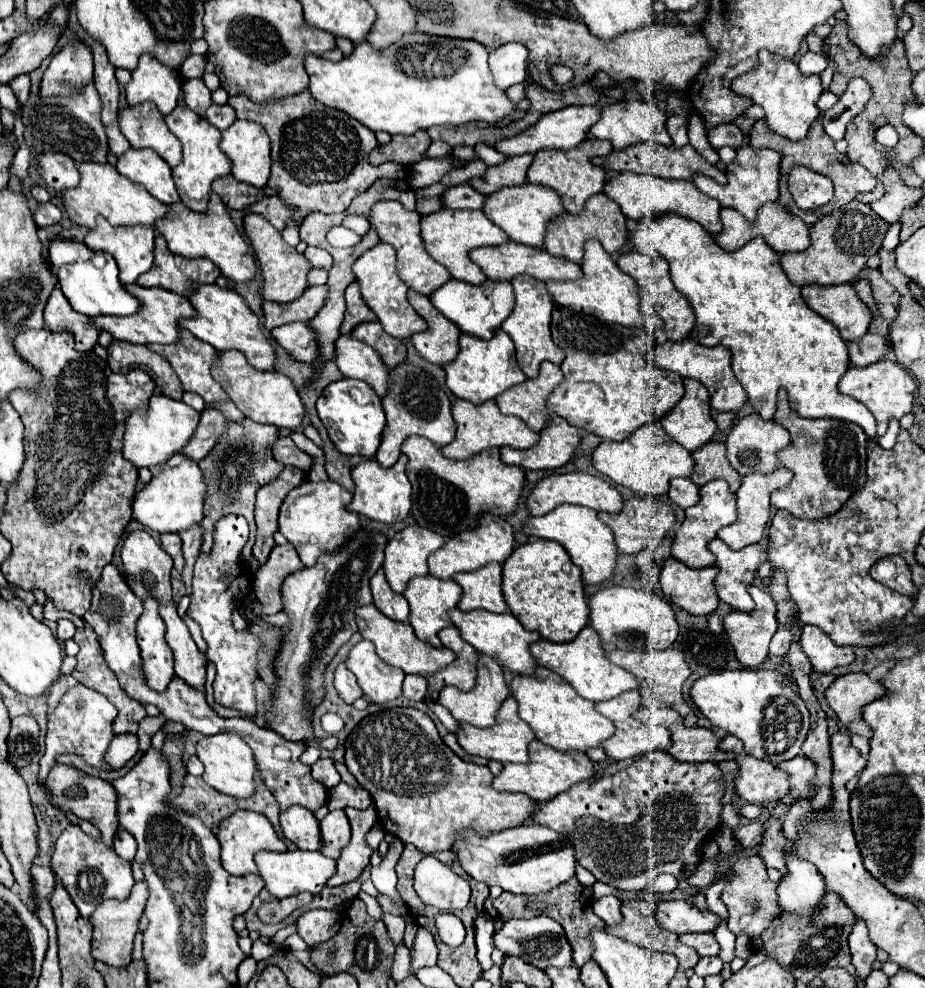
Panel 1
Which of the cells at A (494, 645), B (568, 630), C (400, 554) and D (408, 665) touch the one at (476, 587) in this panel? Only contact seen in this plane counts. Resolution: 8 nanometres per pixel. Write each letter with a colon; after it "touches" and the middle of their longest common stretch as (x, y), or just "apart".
A: touches (481, 609)
B: touches (502, 588)
C: apart
D: apart

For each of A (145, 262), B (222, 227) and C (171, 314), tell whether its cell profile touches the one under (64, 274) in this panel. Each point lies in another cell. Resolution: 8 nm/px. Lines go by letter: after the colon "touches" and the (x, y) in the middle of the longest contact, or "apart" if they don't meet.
A: touches (110, 255)
B: apart
C: touches (121, 315)

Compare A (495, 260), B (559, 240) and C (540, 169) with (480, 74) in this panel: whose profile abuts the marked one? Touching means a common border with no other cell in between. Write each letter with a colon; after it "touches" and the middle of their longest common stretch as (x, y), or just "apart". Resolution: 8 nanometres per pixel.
A: apart
B: apart
C: apart

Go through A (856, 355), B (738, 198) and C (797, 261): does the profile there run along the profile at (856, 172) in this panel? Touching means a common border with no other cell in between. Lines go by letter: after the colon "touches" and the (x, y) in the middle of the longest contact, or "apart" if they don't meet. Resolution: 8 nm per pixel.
A: apart
B: touches (779, 163)
C: touches (832, 212)

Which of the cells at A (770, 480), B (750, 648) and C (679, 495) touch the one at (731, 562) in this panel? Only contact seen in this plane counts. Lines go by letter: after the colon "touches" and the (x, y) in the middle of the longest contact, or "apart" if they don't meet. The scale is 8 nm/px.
A: touches (735, 549)
B: touches (751, 598)
C: apart

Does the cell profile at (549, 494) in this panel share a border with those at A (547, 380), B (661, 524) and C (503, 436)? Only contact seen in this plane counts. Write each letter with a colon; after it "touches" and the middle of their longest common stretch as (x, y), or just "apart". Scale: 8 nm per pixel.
A: apart
B: touches (611, 513)
C: apart

